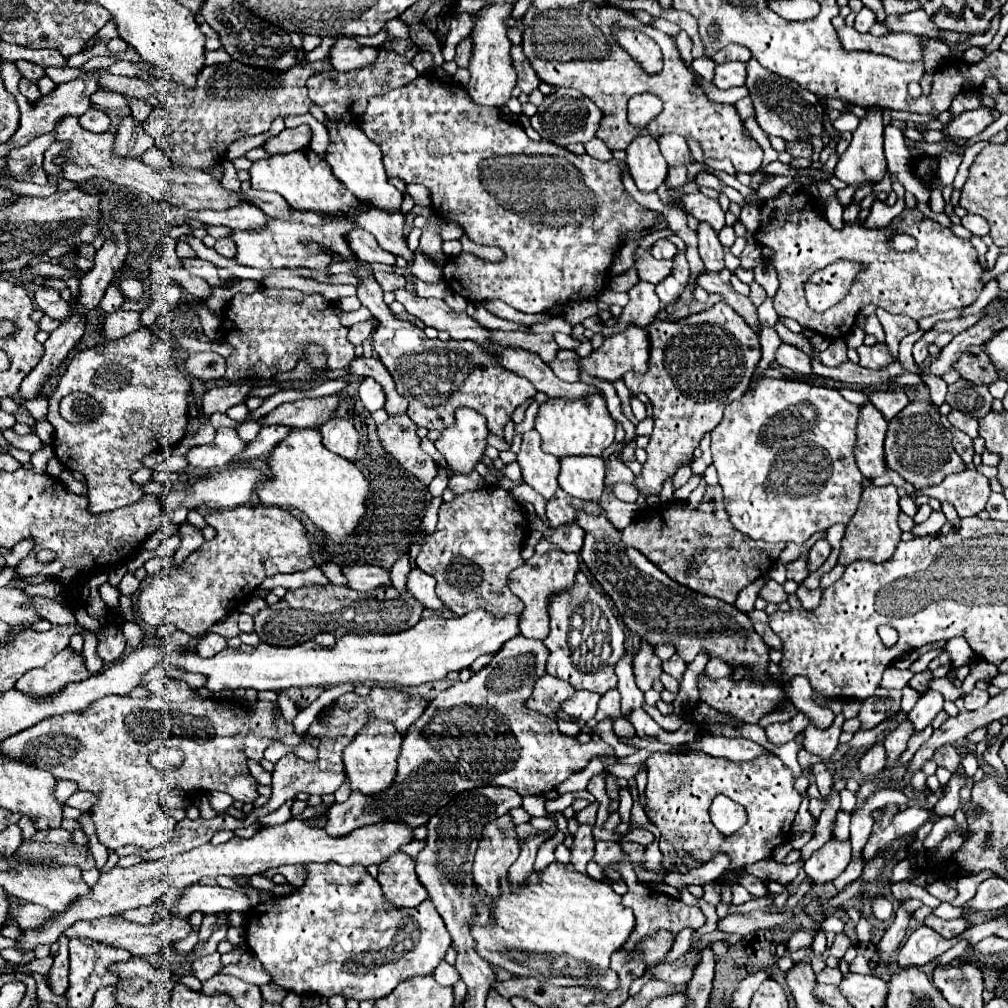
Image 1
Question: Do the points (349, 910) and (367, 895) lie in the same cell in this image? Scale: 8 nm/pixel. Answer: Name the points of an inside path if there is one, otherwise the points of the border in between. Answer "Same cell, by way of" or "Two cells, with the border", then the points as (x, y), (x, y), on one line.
Same cell, by way of (356, 899)

